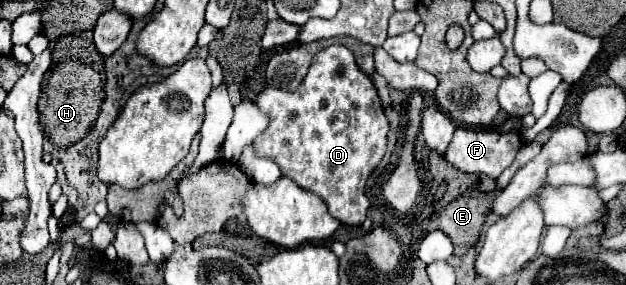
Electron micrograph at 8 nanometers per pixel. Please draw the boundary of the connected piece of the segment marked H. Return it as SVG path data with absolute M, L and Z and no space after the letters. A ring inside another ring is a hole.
M93 32L61 36L53 42L53 62L43 76L39 96L39 120L47 138L85 138L101 112L105 98L105 58L95 52Z

